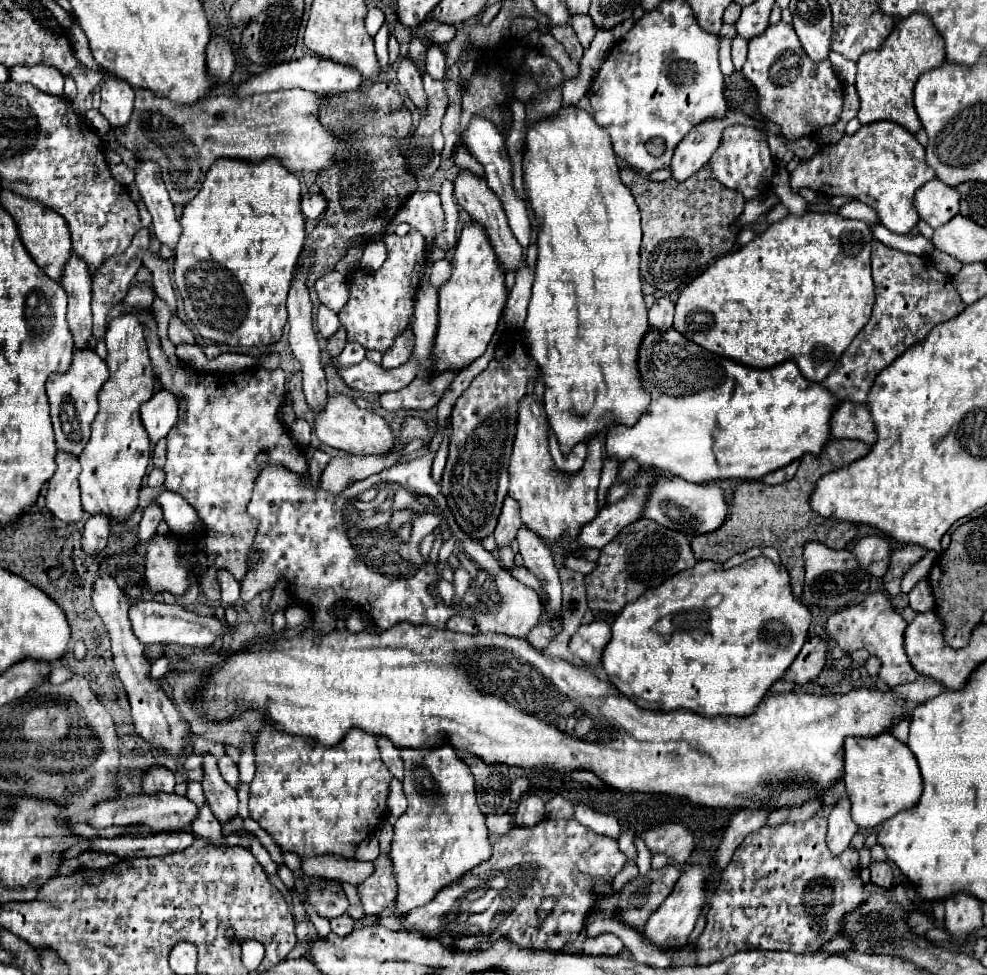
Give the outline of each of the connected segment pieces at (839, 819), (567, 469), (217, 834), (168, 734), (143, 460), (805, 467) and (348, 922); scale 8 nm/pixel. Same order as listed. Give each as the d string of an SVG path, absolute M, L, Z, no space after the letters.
M841 798L839 804L829 814L829 832L827 832L829 850L835 856L839 856L849 846L849 842L857 830L859 828L851 818L851 804L847 798Z
M549 429L548 437L550 453L556 468L565 474L577 474L583 468L583 462L587 456L587 446L577 444L571 454L563 456L557 438L551 429Z
M207 804L201 806L197 822L193 822L193 826L191 826L191 832L201 838L209 838L215 844L223 844L223 838L225 838L221 824L217 822L217 818L213 816L213 812L209 810Z
M101 576L93 584L91 600L93 600L93 606L95 606L97 614L107 624L115 670L117 670L117 676L119 676L119 680L123 682L123 686L127 690L129 702L131 702L131 716L133 716L135 732L139 736L143 736L153 748L159 748L169 756L179 756L185 748L185 736L189 734L189 726L179 716L175 704L163 692L161 682L153 680L149 676L151 662L147 662L147 658L145 658L145 644L141 644L141 642L137 642L137 638L133 638L131 622L127 620L129 602L127 602L125 594L119 590L115 578Z
M125 314L111 320L105 342L105 362L111 376L105 382L103 390L99 390L99 412L91 426L91 440L79 458L83 468L79 484L85 512L105 514L111 516L113 522L123 522L139 506L141 480L147 472L151 456L151 442L139 420L139 408L153 396L155 380L139 314Z
M831 440L821 456L803 456L801 466L795 474L793 480L779 484L779 486L769 486L763 482L743 482L735 490L735 506L731 504L729 518L721 530L715 530L713 534L703 534L695 536L691 540L693 552L697 560L711 560L711 562L727 562L731 556L745 552L755 546L773 546L779 550L781 562L787 568L791 576L791 586L793 594L799 598L803 592L803 548L807 542L821 542L829 548L843 550L847 548L855 536L857 536L857 524L853 522L841 522L821 518L815 510L811 510L811 492L821 476L827 472L839 470L843 466L849 466L851 462L863 458L871 450L869 444L859 442L859 440Z
M343 914L341 918L333 918L331 920L331 930L333 930L333 934L337 934L337 936L347 936L347 934L351 934L353 932L353 926L355 926L355 920L349 916L349 914Z

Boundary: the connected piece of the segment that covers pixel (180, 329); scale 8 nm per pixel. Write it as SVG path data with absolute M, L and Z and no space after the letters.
M178 317L170 319L168 337L175 346L183 343L196 343L193 332Z

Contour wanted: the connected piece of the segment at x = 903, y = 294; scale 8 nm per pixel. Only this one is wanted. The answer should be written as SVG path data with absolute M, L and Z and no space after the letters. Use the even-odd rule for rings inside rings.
M873 240L871 262L875 282L875 306L871 320L843 352L829 378L823 380L827 390L839 400L853 398L857 402L865 402L875 376L883 368L899 358L907 348L923 342L933 326L947 322L965 310L965 304L961 302L951 280L939 272L931 260L887 248L879 240Z

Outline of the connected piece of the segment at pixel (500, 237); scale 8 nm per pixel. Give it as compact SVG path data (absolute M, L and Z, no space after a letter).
M461 170L457 174L457 178L455 178L455 198L457 198L457 204L471 216L471 220L475 220L479 226L485 228L487 238L489 238L489 242L491 242L491 246L495 250L495 256L497 256L497 262L499 262L501 270L503 272L515 272L515 270L519 270L521 260L523 260L523 248L513 238L513 232L507 226L507 218L505 218L501 200L489 190L487 182L483 178L477 178L469 170Z

